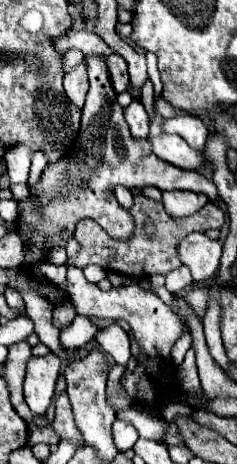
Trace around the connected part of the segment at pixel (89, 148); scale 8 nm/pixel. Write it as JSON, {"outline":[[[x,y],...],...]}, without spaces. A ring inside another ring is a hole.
{"outline":[[[92,56],[86,58],[86,64],[88,64],[90,90],[86,96],[86,104],[82,108],[82,124],[80,124],[78,140],[74,148],[68,152],[68,156],[44,168],[36,184],[38,190],[36,204],[40,206],[44,222],[40,222],[38,226],[30,226],[22,220],[18,222],[20,224],[18,232],[26,246],[26,262],[20,272],[28,278],[28,286],[50,304],[62,304],[66,300],[66,292],[60,292],[56,284],[44,280],[44,276],[40,276],[36,268],[40,268],[40,262],[46,262],[46,256],[54,248],[52,246],[54,236],[62,236],[60,248],[66,248],[66,242],[74,236],[74,226],[84,218],[96,220],[116,240],[128,240],[128,236],[132,236],[134,221],[128,210],[118,204],[114,196],[116,186],[124,186],[124,188],[156,186],[160,190],[172,190],[162,194],[162,204],[166,212],[174,218],[196,214],[208,202],[208,198],[218,200],[218,190],[212,180],[206,180],[198,172],[182,170],[156,158],[146,138],[136,140],[130,134],[130,128],[124,120],[124,110],[116,102],[116,92],[112,88],[104,60]]]}

